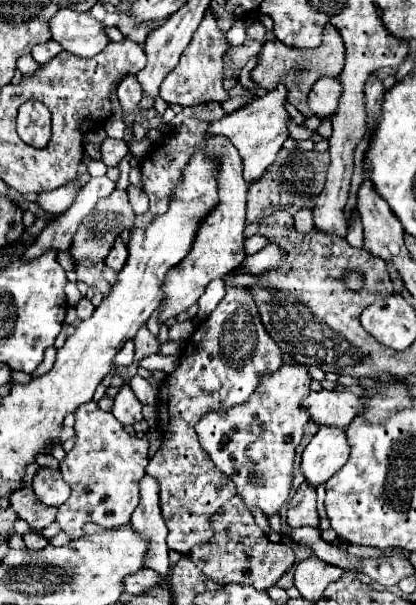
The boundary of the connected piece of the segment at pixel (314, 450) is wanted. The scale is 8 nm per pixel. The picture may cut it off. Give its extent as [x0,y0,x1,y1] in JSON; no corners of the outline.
[301,428,349,484]

